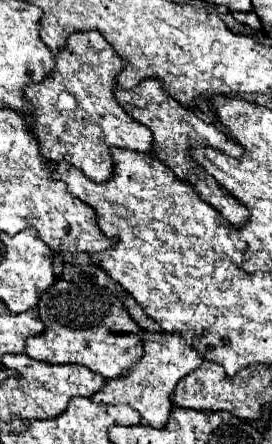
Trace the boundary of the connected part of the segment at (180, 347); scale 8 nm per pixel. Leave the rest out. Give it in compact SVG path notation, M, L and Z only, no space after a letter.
M144 332L144 356L138 360L136 368L128 372L128 376L120 376L116 380L108 380L108 388L92 396L96 404L126 404L142 414L142 418L152 428L164 428L168 424L172 412L172 392L176 384L194 372L202 364L204 356L194 350L178 332L176 334L154 334Z

